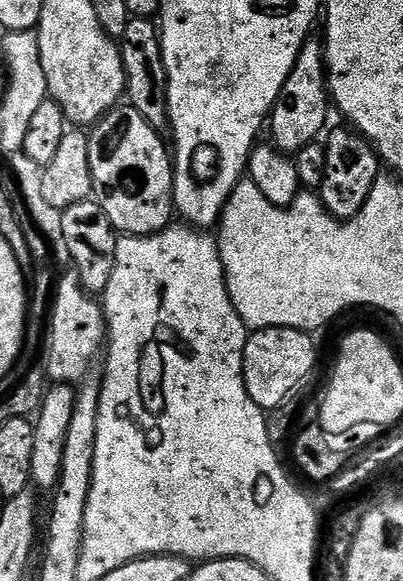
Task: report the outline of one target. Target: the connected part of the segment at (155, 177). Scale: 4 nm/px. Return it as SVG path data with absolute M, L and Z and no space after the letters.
M131 106L112 108L88 132L92 196L106 210L106 218L117 233L126 236L152 236L173 223L172 165L165 137L155 132Z

